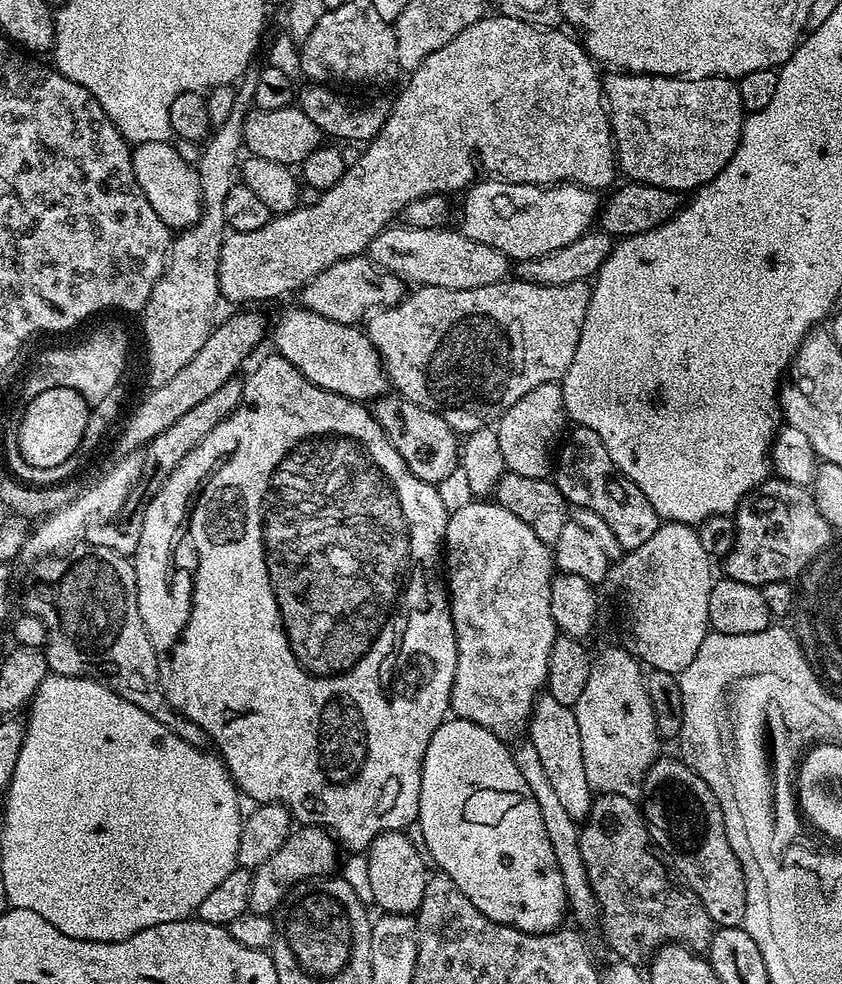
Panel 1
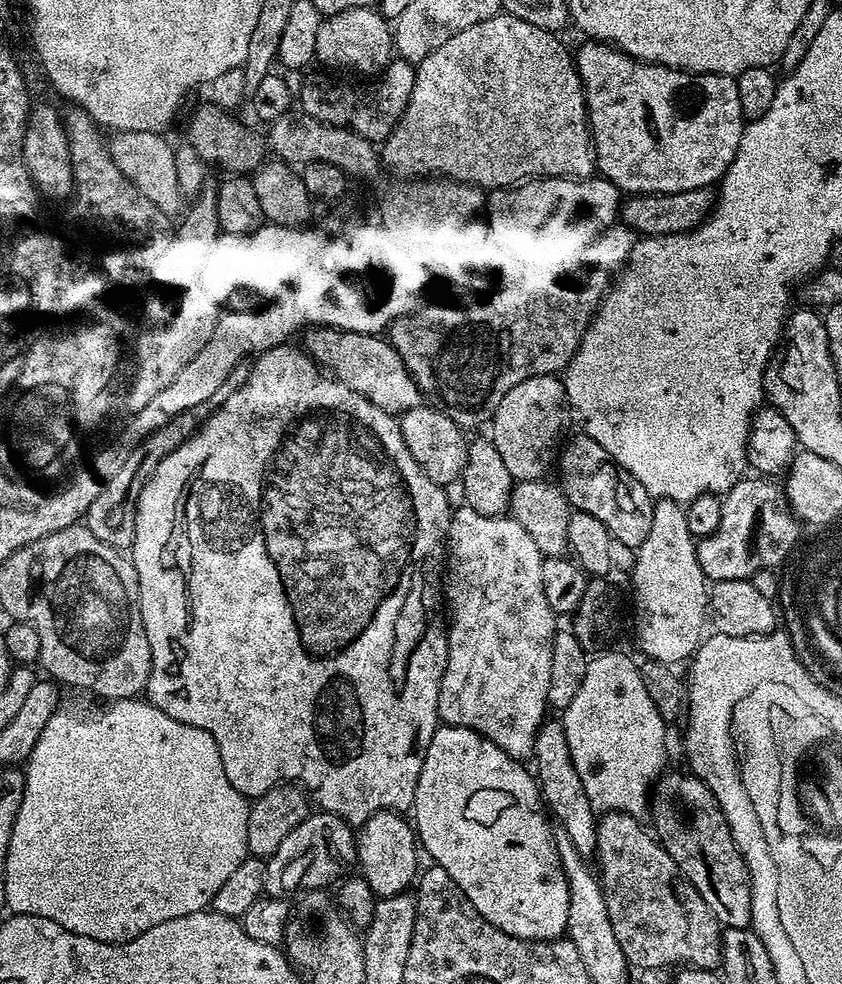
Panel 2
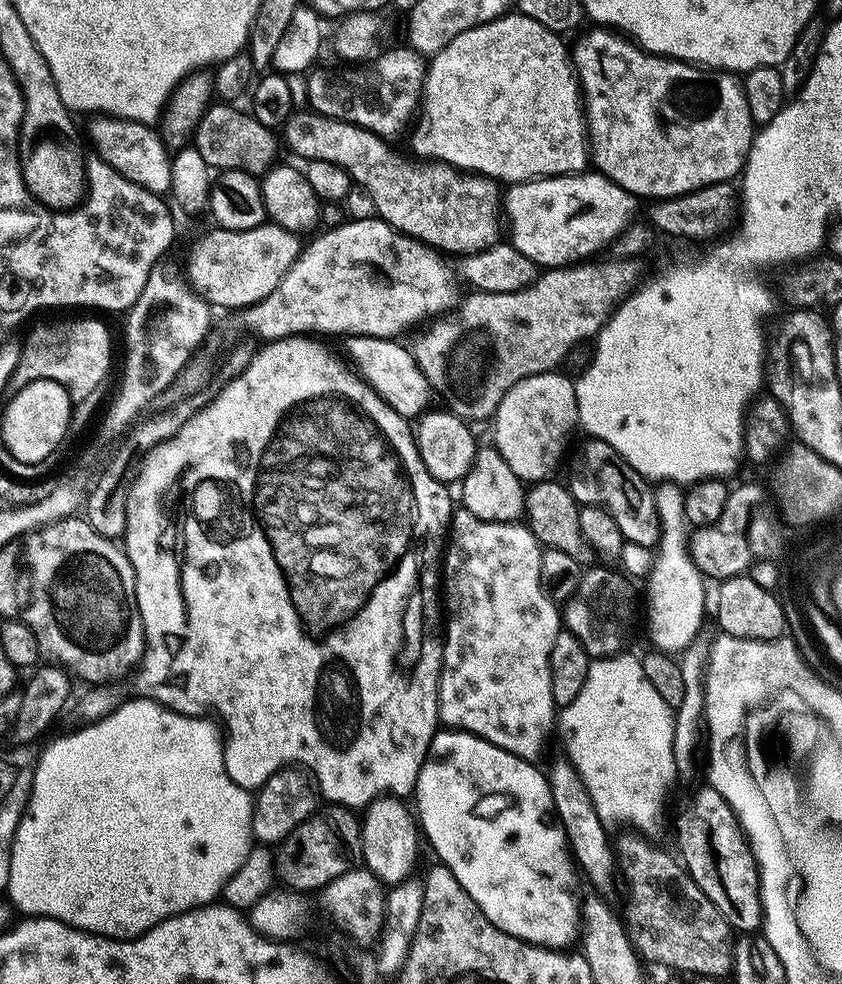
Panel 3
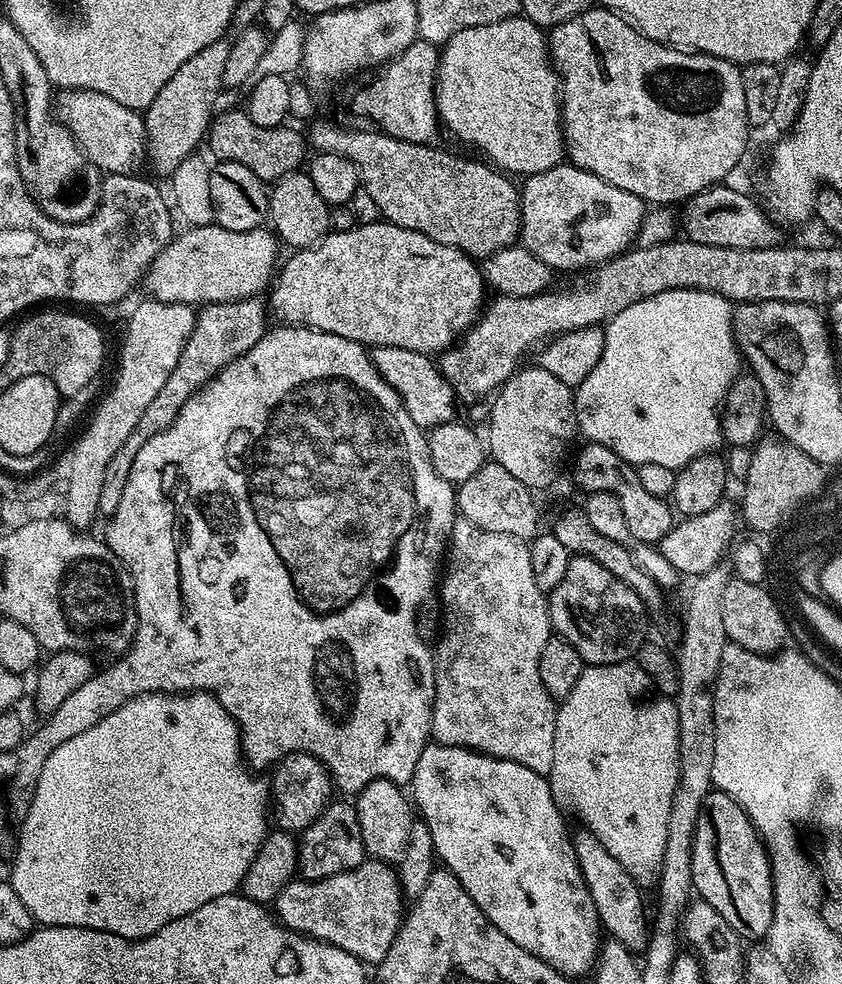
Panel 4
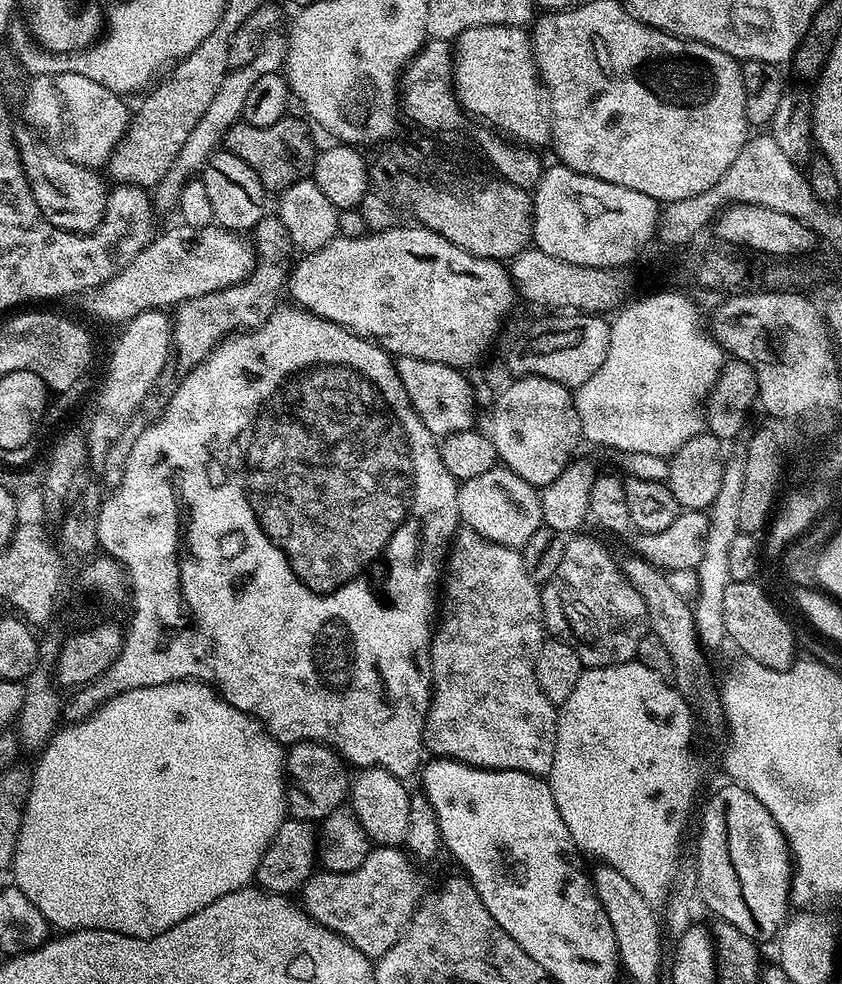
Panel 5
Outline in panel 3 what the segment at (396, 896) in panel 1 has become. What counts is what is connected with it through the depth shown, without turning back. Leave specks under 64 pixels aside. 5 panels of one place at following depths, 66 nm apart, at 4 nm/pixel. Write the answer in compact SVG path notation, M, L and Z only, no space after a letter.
M382 795L377 800L371 800L362 812L362 823L360 833L362 834L362 854L364 855L362 864L368 871L375 874L380 879L380 883L385 886L391 886L409 879L413 875L412 867L416 864L416 855L422 848L422 836L418 831L418 820L414 815L413 809L408 808L403 799Z

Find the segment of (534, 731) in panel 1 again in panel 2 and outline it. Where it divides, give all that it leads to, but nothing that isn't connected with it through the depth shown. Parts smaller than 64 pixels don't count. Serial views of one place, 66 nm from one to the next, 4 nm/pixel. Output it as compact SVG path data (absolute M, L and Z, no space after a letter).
M545 719L540 727L540 733L536 736L535 760L534 772L538 777L541 797L546 801L547 811L554 818L556 815L556 822L569 834L570 840L578 848L578 853L585 858L591 857L596 850L598 813L593 808L590 798L586 798L586 786L582 786L582 778L578 778L578 770L574 770L564 725L559 719Z

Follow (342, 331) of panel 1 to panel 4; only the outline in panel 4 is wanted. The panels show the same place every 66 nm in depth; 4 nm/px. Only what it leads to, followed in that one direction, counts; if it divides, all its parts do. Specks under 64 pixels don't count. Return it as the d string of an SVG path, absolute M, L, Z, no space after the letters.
M398 346L373 347L370 352L374 366L386 382L400 395L410 418L419 428L431 430L440 424L451 424L457 419L458 401L450 382L440 373L437 361L431 355Z

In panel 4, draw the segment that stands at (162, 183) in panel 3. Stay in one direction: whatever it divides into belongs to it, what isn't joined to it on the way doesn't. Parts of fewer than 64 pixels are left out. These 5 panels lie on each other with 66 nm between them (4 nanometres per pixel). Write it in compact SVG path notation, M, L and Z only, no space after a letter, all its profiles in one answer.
M74 88L58 96L58 118L76 139L84 156L104 174L132 174L146 156L144 117L137 109L122 106L106 94Z

